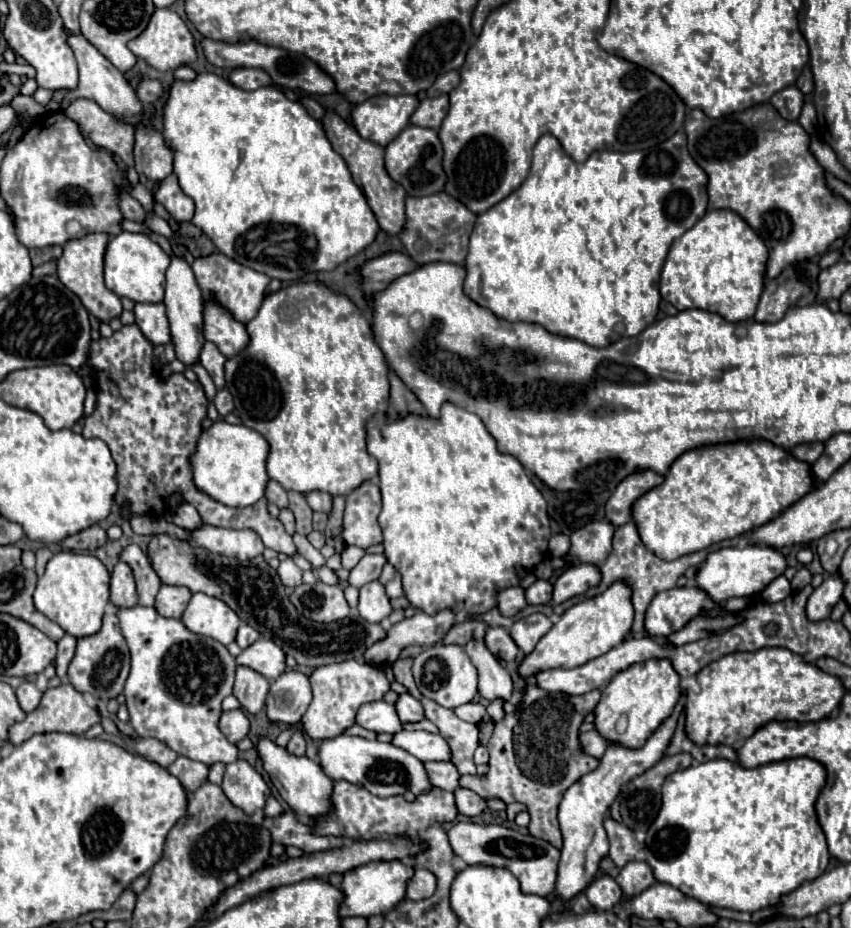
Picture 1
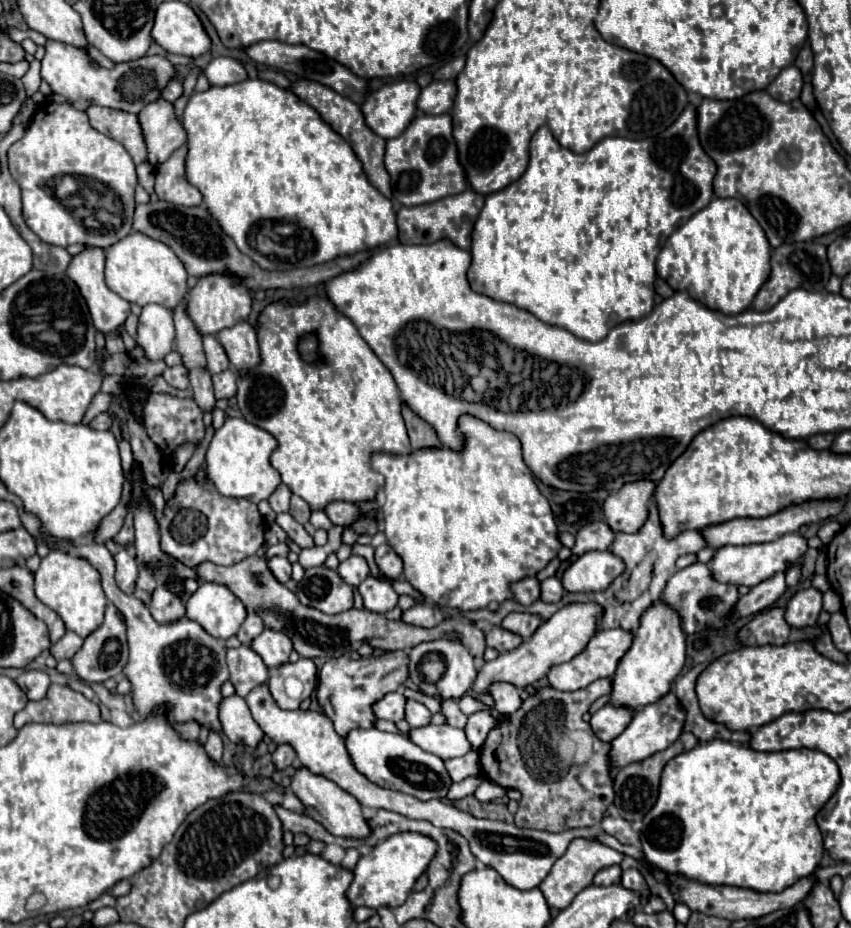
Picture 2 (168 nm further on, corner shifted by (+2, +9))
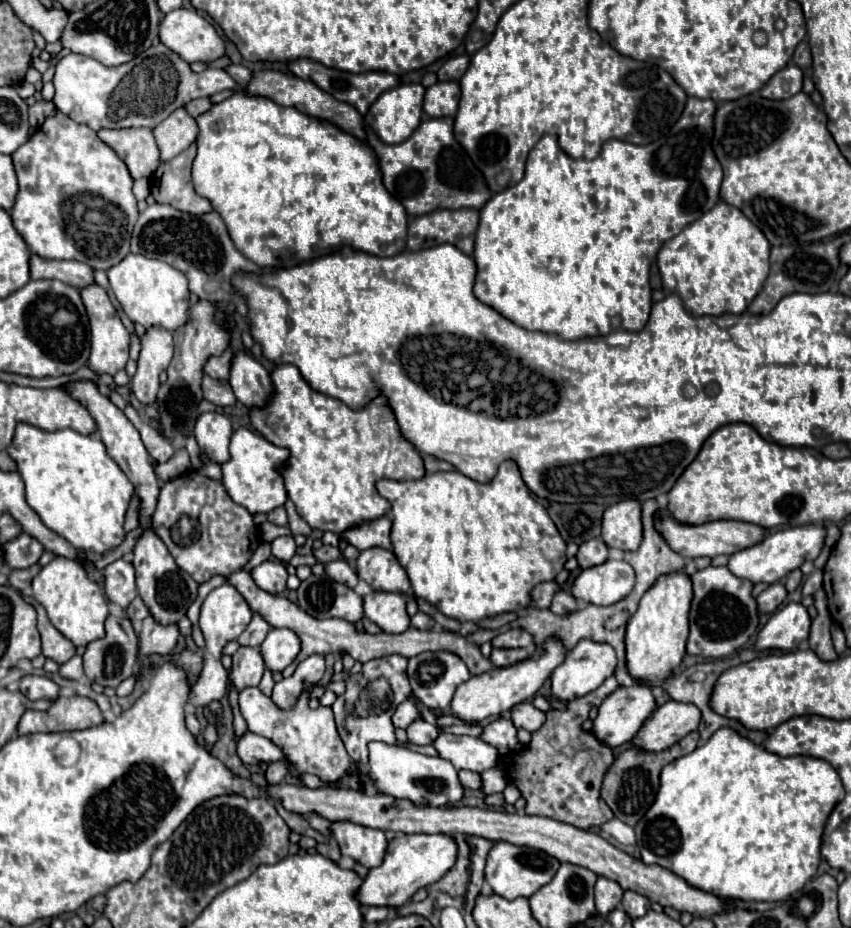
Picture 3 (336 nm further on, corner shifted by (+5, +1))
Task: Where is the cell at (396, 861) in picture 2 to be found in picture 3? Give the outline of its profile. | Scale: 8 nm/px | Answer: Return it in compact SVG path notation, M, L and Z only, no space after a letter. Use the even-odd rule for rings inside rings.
M400 834L390 840L384 862L368 872L368 878L358 890L358 900L366 906L398 908L420 888L438 882L456 864L456 858L458 846L448 834Z

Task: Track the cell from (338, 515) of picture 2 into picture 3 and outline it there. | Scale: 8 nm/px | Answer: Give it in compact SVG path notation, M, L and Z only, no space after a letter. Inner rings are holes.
M382 516L374 522L346 530L344 538L346 538L348 544L356 546L358 550L366 550L366 548L372 548L372 546L390 548L390 528L392 528L392 518Z

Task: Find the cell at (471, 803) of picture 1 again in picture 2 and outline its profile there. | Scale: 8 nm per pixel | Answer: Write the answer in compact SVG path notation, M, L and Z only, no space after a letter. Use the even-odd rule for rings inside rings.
M483 780L475 790L475 798L479 802L489 802L489 800L495 800L495 798L501 798L501 796L505 796L505 788L501 788L501 786L497 786L489 780Z

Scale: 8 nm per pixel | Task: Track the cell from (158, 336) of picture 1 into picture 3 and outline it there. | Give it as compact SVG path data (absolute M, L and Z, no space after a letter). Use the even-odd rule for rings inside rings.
M150 328L140 338L142 350L138 358L138 370L132 378L132 394L144 406L156 400L156 392L160 388L158 376L162 370L168 368L172 360L172 334L162 328Z

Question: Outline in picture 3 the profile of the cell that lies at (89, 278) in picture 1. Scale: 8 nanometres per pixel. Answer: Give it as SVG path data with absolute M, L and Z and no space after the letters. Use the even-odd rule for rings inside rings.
M98 284L86 286L82 288L82 300L84 306L88 310L88 318L90 318L90 358L88 358L88 368L100 376L100 374L110 374L114 376L118 370L122 370L128 362L128 350L130 350L130 334L124 328L124 324L120 322L120 316L116 312L116 308L112 306L108 294L104 288L100 288Z

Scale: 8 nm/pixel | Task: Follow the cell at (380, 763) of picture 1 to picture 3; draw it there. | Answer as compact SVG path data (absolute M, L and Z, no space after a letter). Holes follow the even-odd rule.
M372 742L368 748L370 748L368 776L374 780L374 786L382 794L406 798L414 804L424 806L448 806L456 804L464 796L464 786L458 780L458 770L448 760L424 756L400 744L388 746L382 742Z

